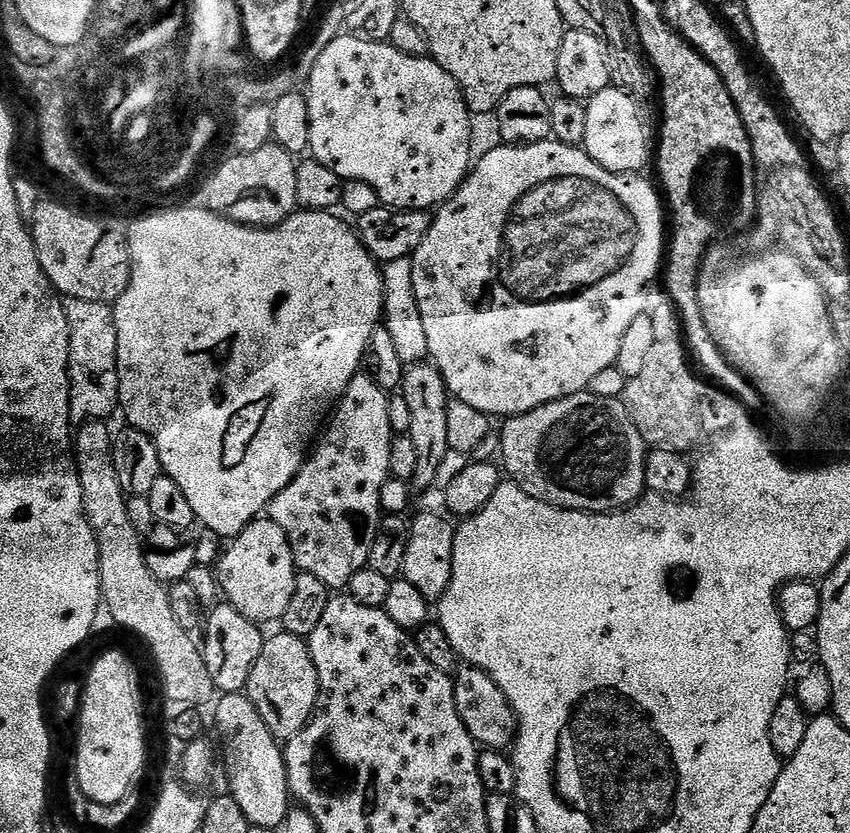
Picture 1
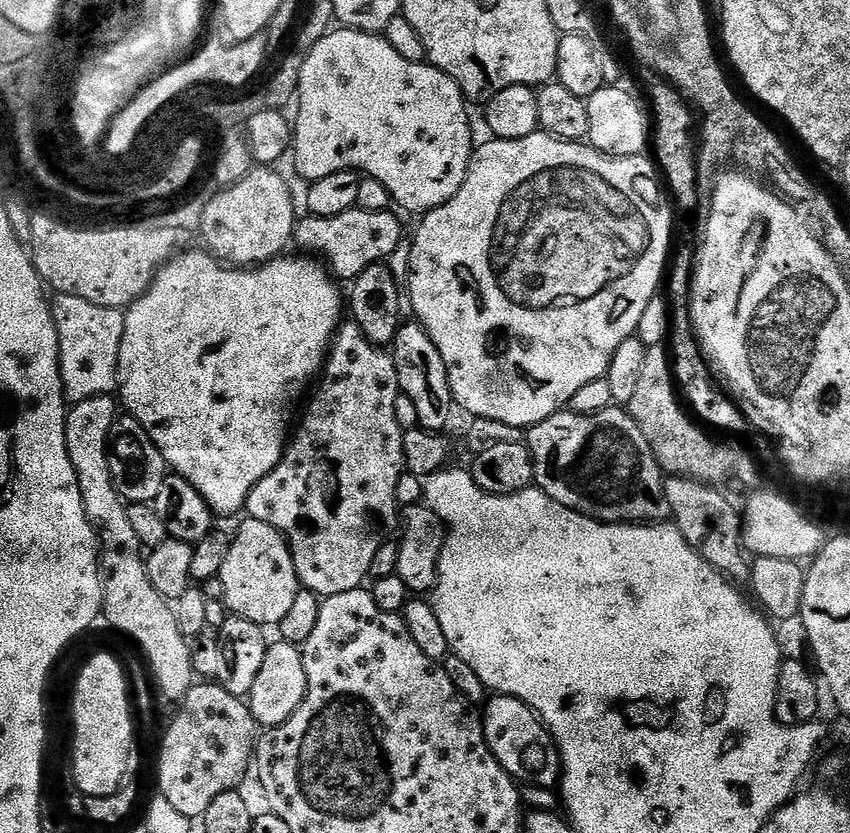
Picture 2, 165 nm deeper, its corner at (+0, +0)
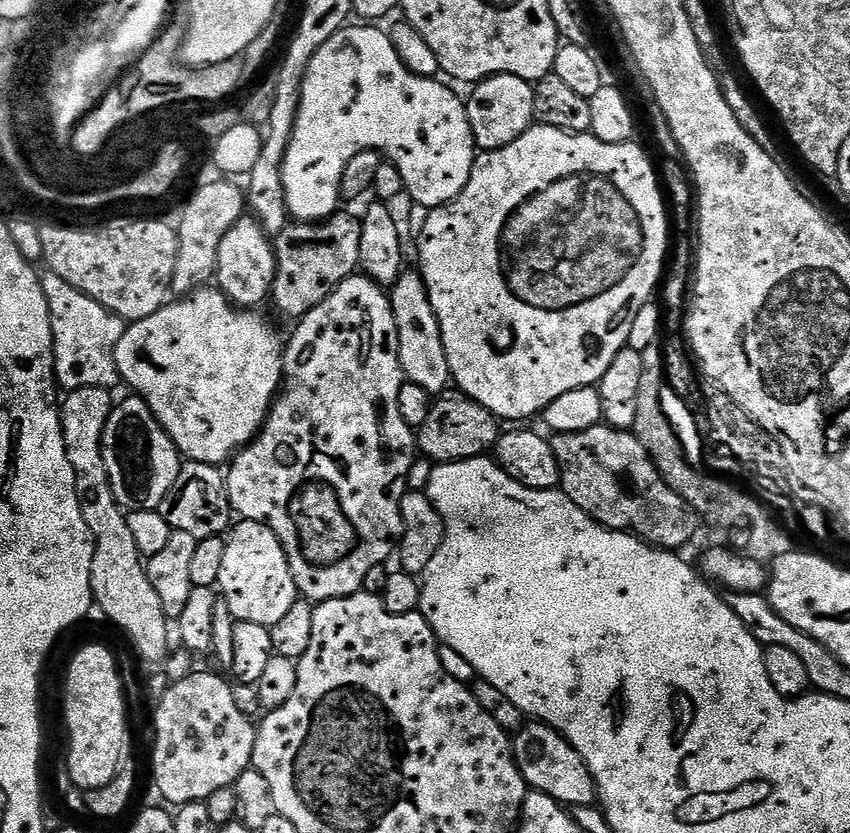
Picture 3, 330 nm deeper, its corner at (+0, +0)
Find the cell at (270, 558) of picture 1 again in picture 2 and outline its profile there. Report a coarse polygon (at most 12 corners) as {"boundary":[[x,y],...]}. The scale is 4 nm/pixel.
{"boundary":[[245,519],[219,578],[224,607],[278,626],[298,591],[288,542]]}

